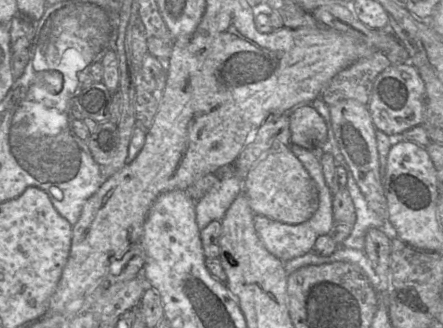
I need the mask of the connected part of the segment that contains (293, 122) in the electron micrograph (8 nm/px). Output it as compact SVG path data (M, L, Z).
M302 104L289 113L291 144L315 152L325 150L327 126L323 117L311 106Z

